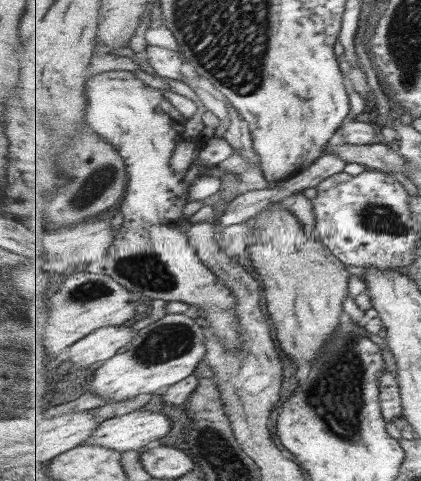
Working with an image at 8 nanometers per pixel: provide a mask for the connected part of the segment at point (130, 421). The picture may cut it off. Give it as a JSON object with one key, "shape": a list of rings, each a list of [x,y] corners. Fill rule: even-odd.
{"shape":[[[138,409],[127,415],[106,419],[87,443],[123,453],[140,451],[149,448],[152,441],[167,435],[171,427],[173,423],[165,412]]]}

